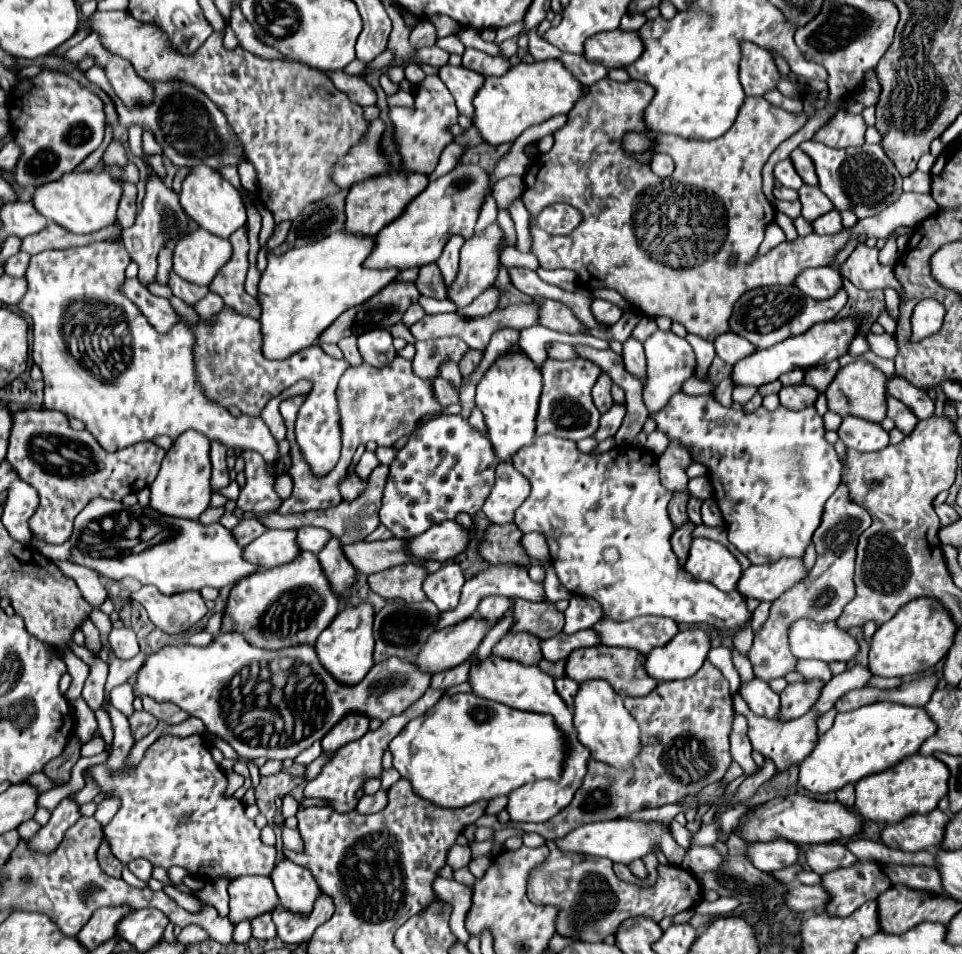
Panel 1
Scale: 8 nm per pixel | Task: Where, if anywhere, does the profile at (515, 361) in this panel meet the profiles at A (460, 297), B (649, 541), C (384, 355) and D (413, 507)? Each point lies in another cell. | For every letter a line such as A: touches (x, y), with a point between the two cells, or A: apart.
A: apart
B: touches (522, 446)
C: apart
D: touches (492, 447)

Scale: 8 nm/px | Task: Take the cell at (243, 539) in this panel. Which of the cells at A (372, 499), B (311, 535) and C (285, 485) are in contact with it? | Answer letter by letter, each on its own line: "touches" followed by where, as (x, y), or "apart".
A: touches (257, 520)
B: apart
C: apart

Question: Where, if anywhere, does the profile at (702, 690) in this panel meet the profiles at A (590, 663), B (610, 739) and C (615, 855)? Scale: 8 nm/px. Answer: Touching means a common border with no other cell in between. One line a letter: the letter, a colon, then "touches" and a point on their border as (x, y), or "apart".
A: touches (641, 695)
B: touches (638, 739)
C: touches (589, 823)

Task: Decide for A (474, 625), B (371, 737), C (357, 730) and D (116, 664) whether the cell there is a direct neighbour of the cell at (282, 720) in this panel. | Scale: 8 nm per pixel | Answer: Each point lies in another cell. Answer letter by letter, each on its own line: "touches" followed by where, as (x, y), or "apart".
A: touches (420, 668)
B: touches (407, 708)
C: touches (344, 719)
D: touches (143, 663)

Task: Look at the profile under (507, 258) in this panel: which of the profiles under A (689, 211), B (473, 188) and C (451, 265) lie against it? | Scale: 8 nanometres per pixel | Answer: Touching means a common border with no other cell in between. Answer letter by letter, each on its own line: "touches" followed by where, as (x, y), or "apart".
A: touches (536, 257)
B: apart
C: apart

